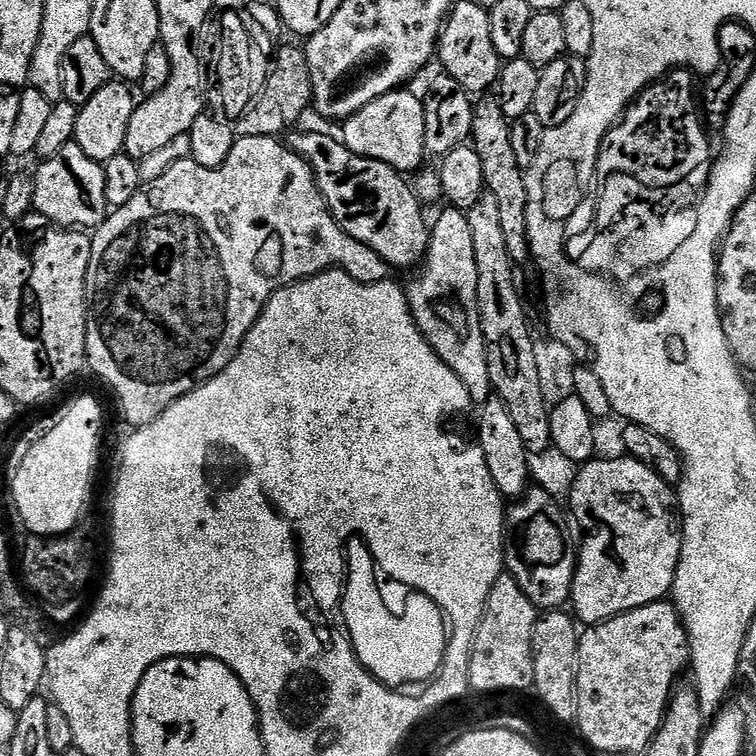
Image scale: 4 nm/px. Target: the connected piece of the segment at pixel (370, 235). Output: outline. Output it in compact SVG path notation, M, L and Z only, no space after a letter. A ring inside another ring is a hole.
M296 132L292 137L286 140L286 143L289 148L292 149L293 152L296 152L305 160L306 163L310 166L310 170L316 176L316 185L318 186L318 190L322 194L322 198L326 202L326 206L328 207L328 212L331 216L336 219L338 222L338 226L342 226L342 230L346 230L346 234L350 234L350 238L354 238L358 242L362 242L369 248L370 250L374 250L378 253L384 261L387 262L393 269L396 268L408 268L411 264L419 265L421 261L425 259L426 251L428 248L428 238L430 235L429 225L426 223L424 225L424 212L420 209L420 200L418 197L412 193L412 188L407 184L405 177L401 175L400 172L391 168L390 165L387 165L386 162L375 160L372 157L364 157L362 154L352 153L347 149L347 146L344 143L341 143L339 139L334 135L327 136L324 132Z

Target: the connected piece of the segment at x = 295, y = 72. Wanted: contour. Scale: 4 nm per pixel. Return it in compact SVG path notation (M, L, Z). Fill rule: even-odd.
M284 46L276 54L276 60L264 76L260 88L252 95L245 110L236 121L236 130L243 136L278 136L288 125L294 123L302 114L304 108L308 108L311 101L311 84L308 76L308 63L305 60L303 49L296 46Z

